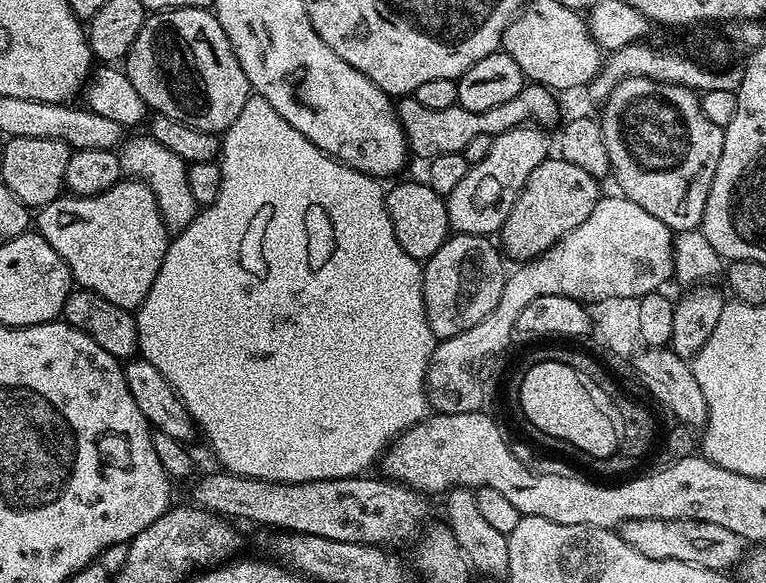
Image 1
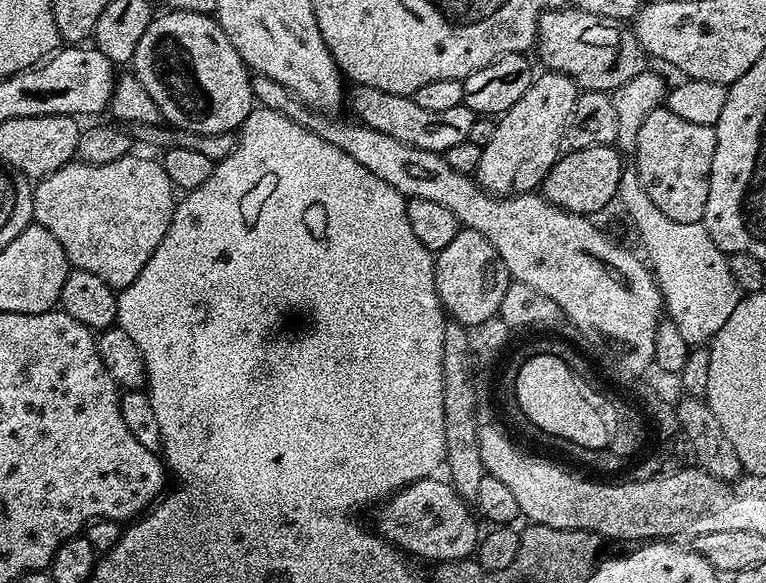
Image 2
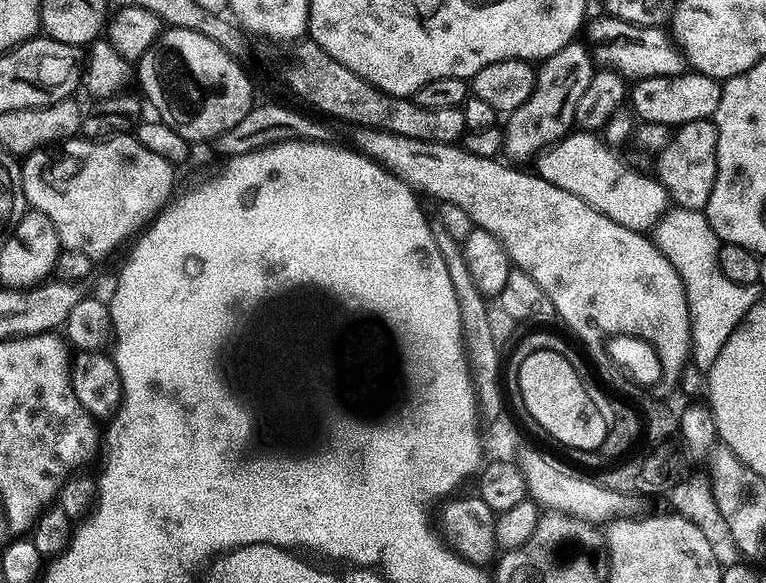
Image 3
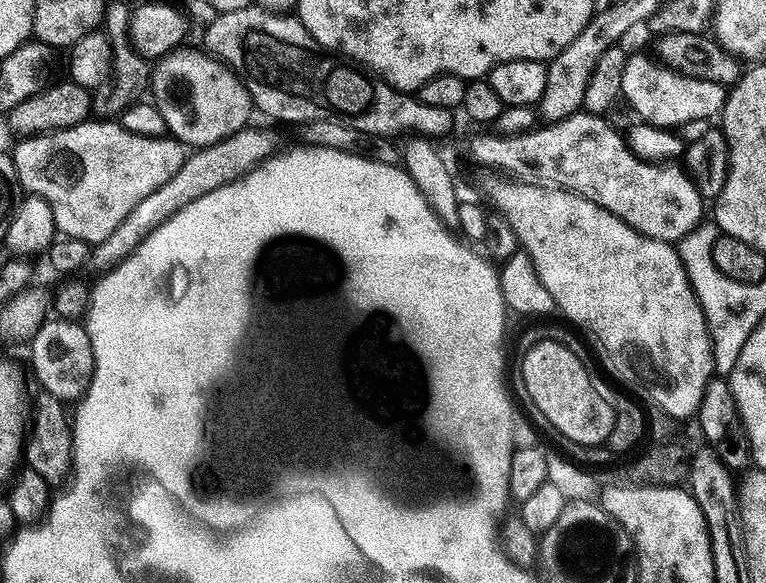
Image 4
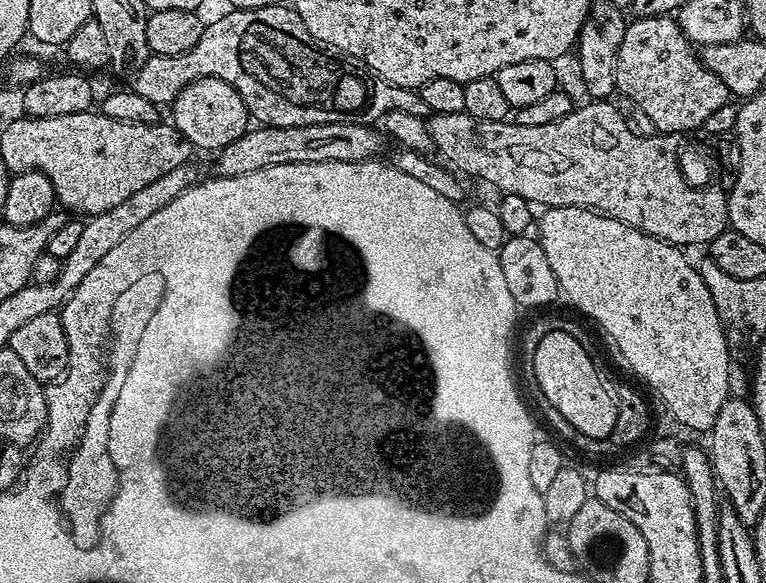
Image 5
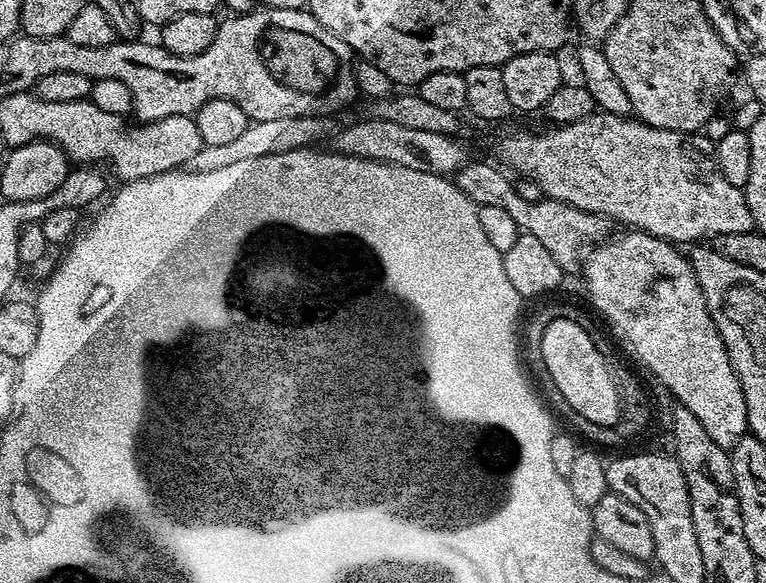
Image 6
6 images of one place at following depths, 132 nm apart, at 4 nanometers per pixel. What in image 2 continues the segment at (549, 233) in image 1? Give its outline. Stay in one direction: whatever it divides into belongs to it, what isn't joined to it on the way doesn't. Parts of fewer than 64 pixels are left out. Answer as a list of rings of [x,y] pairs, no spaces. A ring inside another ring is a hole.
[[[611,144],[565,151],[546,174],[542,195],[551,204],[558,204],[562,210],[573,212],[575,216],[591,217],[592,212],[602,211],[611,200],[613,203],[617,199],[621,167],[620,152]]]

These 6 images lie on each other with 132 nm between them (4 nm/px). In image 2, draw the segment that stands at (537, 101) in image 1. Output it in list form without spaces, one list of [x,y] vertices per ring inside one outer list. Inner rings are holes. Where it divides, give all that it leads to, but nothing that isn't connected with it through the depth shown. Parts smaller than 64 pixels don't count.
[[[370,86],[353,87],[350,92],[350,104],[351,100],[351,115],[359,123],[382,134],[390,134],[390,138],[398,138],[398,142],[406,142],[418,150],[441,154],[450,150],[450,146],[458,146],[458,142],[467,140],[470,126],[474,126],[478,119],[464,103],[454,106],[454,110],[422,110],[422,106],[418,106],[418,102],[414,102],[410,96],[386,94],[386,90],[374,90]]]

